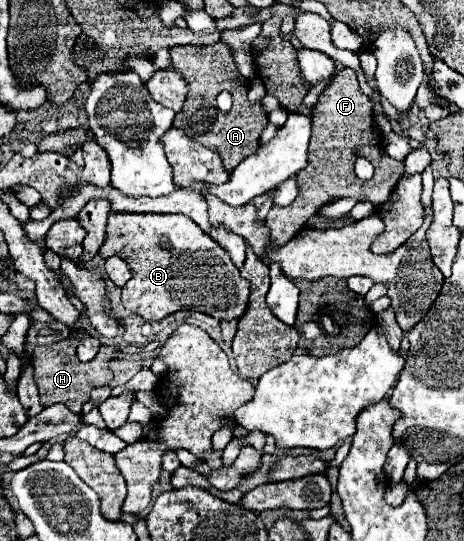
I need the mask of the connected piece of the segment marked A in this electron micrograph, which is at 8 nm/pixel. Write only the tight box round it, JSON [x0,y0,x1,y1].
[171,44,267,172]

